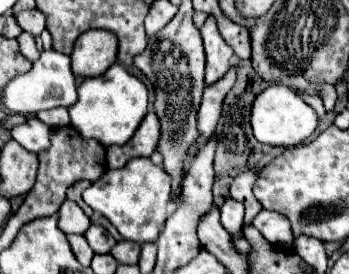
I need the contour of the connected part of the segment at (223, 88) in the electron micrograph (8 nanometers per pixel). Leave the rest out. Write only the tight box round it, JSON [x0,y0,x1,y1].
[184,68,236,176]

